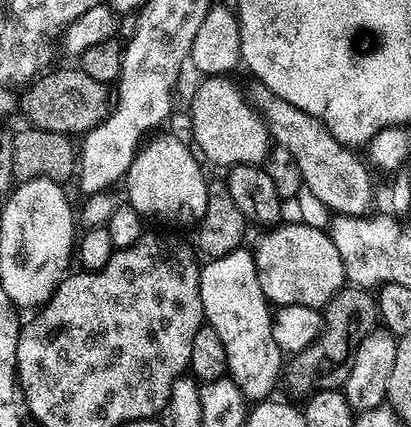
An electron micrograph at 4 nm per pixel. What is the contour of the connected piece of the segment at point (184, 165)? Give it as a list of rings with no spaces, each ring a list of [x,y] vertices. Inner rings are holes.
[[[174,136],[151,137],[136,153],[134,162],[128,167],[124,179],[126,200],[143,219],[170,220],[182,224],[199,223],[206,212],[208,198],[208,178],[205,178],[200,165],[201,161],[192,154],[192,148]]]

